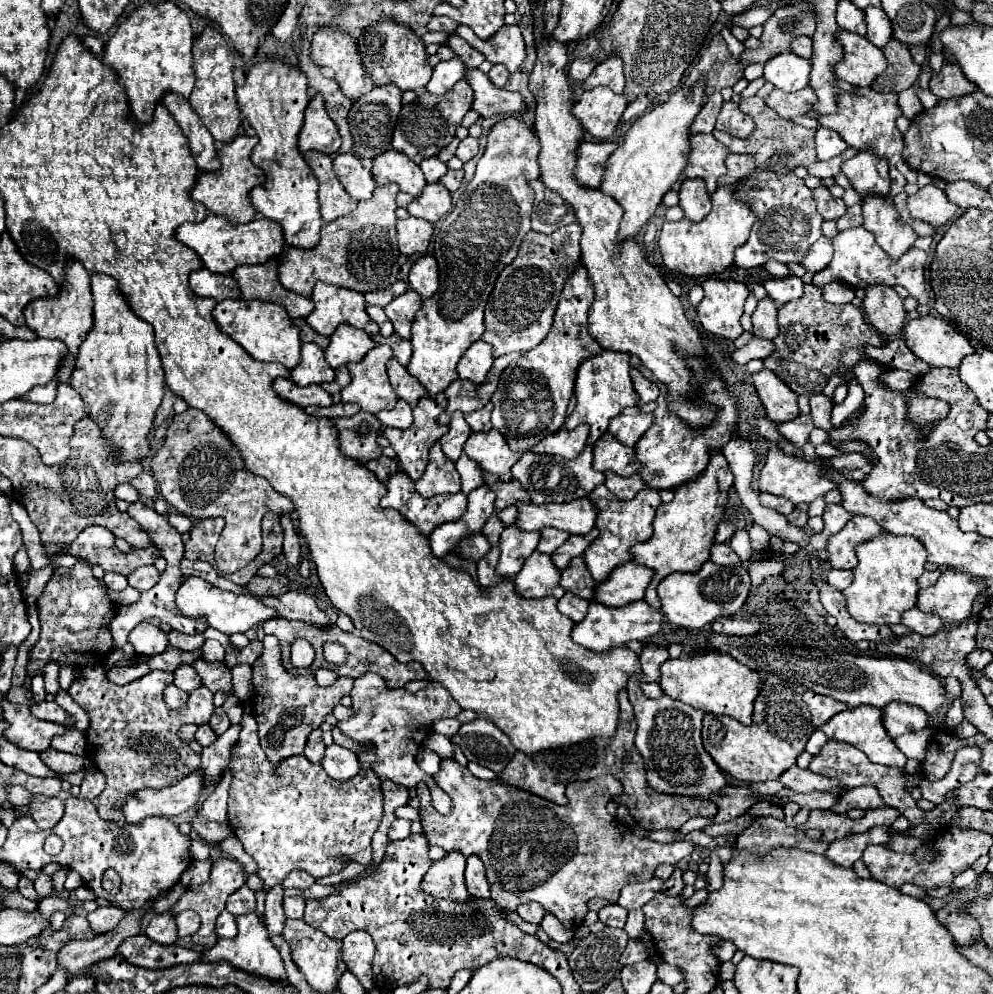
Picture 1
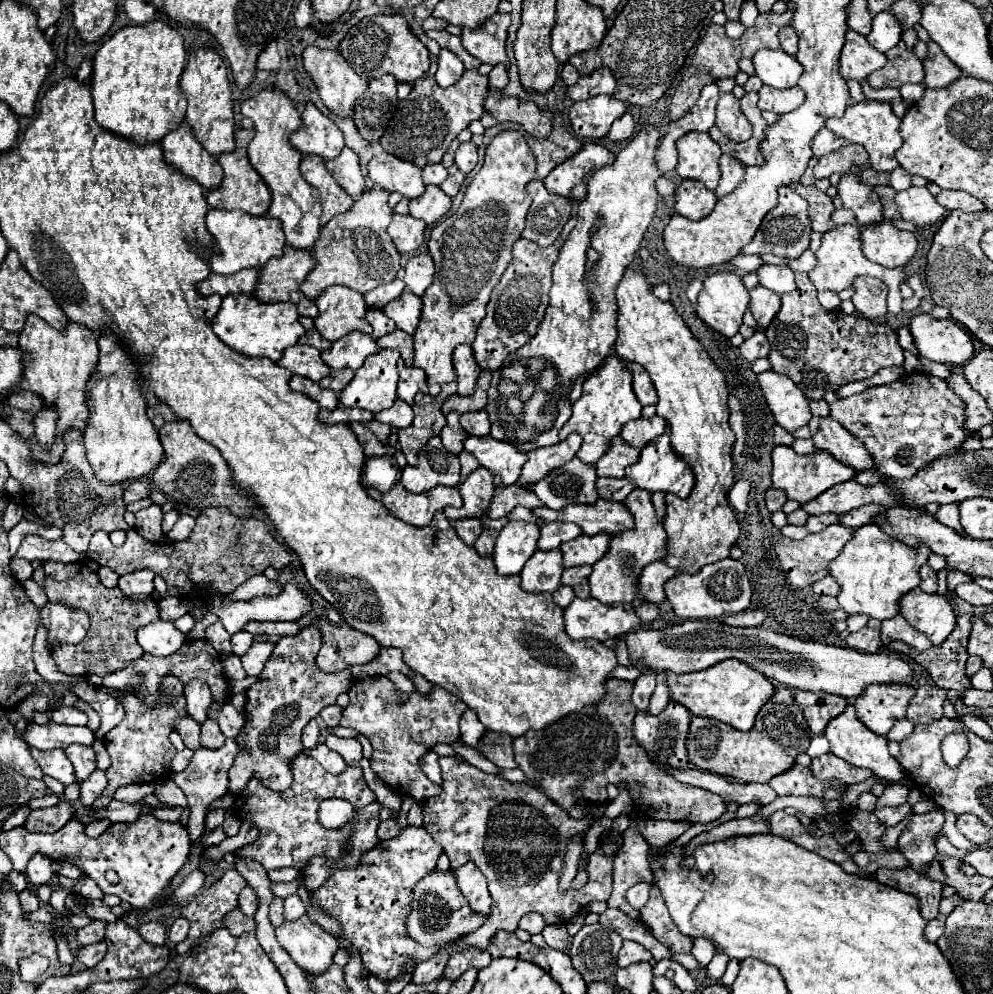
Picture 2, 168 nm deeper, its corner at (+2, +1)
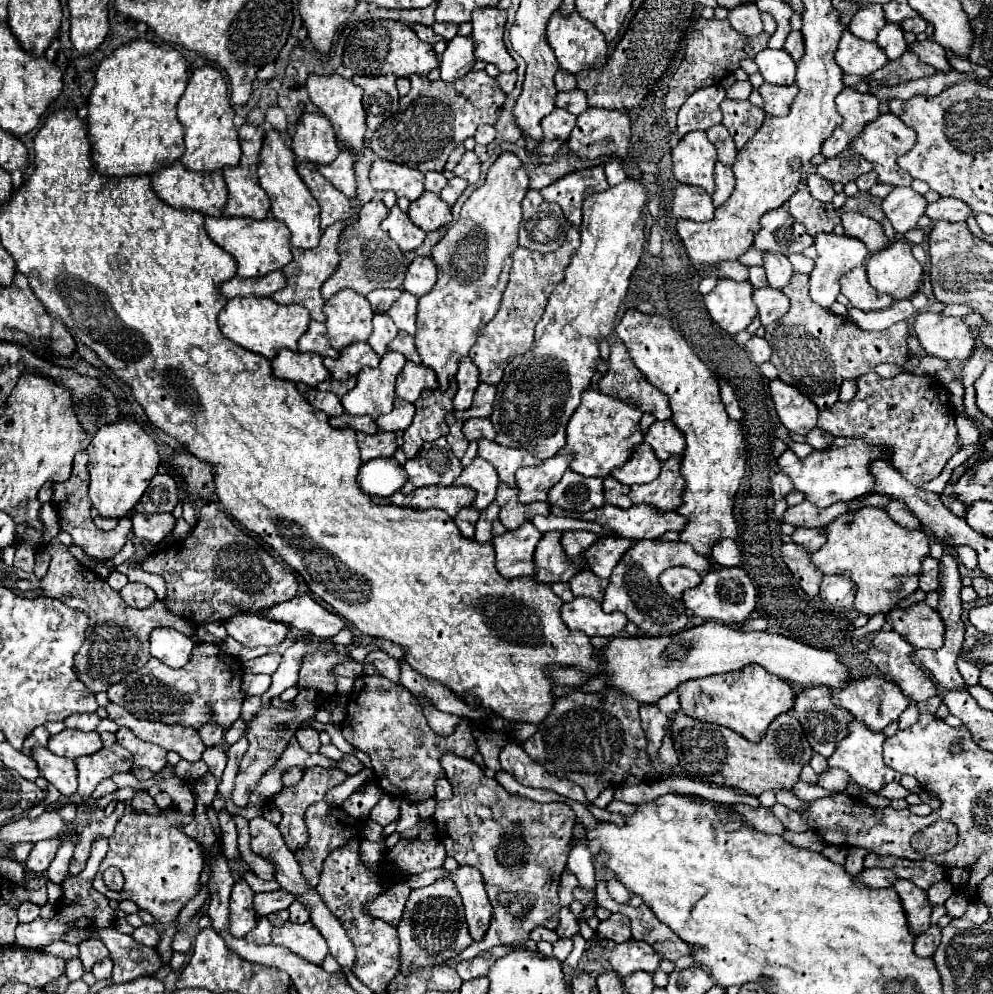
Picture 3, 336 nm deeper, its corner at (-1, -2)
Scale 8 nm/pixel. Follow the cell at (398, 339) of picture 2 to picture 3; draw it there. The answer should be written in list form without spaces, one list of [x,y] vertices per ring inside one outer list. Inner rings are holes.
[[[398,332],[398,336],[388,344],[388,350],[394,350],[394,352],[400,352],[400,354],[404,354],[408,360],[412,360],[414,364],[420,364],[422,360],[420,360],[420,354],[418,354],[418,350],[416,350],[416,346],[414,346],[414,338],[410,338],[406,332]]]

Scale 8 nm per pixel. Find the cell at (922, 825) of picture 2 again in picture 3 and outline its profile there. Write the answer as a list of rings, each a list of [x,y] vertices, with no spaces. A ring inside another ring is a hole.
[[[942,880],[942,882],[934,884],[934,886],[928,890],[928,902],[930,902],[932,906],[940,906],[940,904],[944,904],[952,894],[954,894],[954,888],[950,888],[950,884],[946,884],[946,880]]]

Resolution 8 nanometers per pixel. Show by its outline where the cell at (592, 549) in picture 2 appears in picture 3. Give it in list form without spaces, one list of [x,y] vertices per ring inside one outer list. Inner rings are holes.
[[[602,536],[596,544],[586,550],[586,562],[596,576],[610,578],[614,566],[620,562],[620,558],[632,544],[632,540],[620,536]]]

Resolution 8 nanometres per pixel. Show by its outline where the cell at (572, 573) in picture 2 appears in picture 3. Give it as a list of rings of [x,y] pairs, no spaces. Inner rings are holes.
[[[584,570],[584,572],[578,572],[570,578],[570,588],[574,592],[574,596],[588,596],[592,600],[602,600],[604,598],[604,590],[608,586],[608,580],[604,578],[598,578],[594,572],[590,570]]]

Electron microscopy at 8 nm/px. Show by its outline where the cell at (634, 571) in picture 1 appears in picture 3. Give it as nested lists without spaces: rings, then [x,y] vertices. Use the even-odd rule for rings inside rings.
[[[668,568],[660,576],[660,584],[668,596],[682,598],[690,588],[696,588],[702,582],[702,576],[690,568]]]

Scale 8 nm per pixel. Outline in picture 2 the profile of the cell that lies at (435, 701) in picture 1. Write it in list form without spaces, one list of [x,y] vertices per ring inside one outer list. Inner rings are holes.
[[[365,677],[349,689],[349,705],[343,709],[341,727],[353,727],[373,745],[371,769],[375,775],[399,795],[409,795],[417,801],[441,795],[441,785],[435,785],[421,771],[419,759],[437,743],[451,743],[459,737],[459,719],[467,707],[459,697],[433,685],[429,693],[401,693],[387,677]]]

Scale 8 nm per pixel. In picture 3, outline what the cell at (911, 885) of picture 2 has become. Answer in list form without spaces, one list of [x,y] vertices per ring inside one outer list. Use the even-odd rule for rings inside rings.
[[[902,878],[896,880],[894,890],[900,896],[900,902],[910,926],[910,934],[920,936],[930,926],[930,914],[932,914],[932,908],[926,900],[926,892],[918,890],[916,884],[910,884],[910,880],[902,880]]]

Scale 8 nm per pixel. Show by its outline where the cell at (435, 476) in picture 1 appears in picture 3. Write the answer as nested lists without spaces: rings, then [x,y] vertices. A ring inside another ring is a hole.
[[[444,438],[426,442],[416,458],[404,464],[408,480],[402,486],[402,494],[412,492],[422,486],[450,486],[462,472],[462,462],[450,452],[450,446]]]

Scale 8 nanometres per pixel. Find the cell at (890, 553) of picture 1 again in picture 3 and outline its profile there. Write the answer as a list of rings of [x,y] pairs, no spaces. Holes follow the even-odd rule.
[[[868,506],[860,508],[856,512],[846,512],[844,516],[838,516],[834,522],[826,526],[826,544],[810,556],[812,564],[822,572],[822,574],[842,574],[848,576],[852,582],[856,582],[858,592],[854,600],[854,608],[860,614],[874,616],[874,614],[888,614],[888,610],[910,596],[918,588],[918,578],[920,578],[920,568],[924,556],[928,556],[928,536],[924,530],[908,530],[900,524],[896,524],[884,508]]]

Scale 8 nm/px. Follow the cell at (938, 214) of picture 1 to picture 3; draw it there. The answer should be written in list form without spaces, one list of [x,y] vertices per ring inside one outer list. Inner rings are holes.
[[[894,188],[882,202],[884,216],[892,222],[898,234],[918,226],[918,218],[926,210],[926,198],[912,188]]]

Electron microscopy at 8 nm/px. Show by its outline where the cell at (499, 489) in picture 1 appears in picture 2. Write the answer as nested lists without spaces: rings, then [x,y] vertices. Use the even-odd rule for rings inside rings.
[[[495,477],[495,495],[493,495],[493,503],[491,503],[487,515],[491,519],[499,519],[499,517],[505,517],[517,505],[523,505],[527,509],[535,509],[535,507],[541,507],[543,503],[539,501],[539,497],[531,489],[521,487],[519,483],[505,487],[505,485],[501,485],[499,477]]]

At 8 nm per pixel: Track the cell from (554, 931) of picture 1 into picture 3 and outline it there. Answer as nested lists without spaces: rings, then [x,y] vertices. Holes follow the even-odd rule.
[[[560,938],[556,944],[554,944],[554,956],[562,962],[568,954],[572,952],[572,940],[570,938]]]

